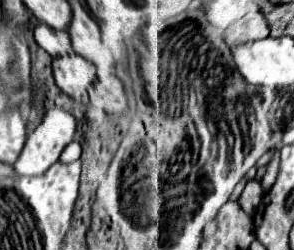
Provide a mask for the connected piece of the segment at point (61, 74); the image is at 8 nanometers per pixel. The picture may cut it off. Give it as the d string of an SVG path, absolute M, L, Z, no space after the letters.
M77 53L61 55L59 59L53 59L53 75L61 91L81 103L87 103L87 93L95 81L95 67L91 61Z

